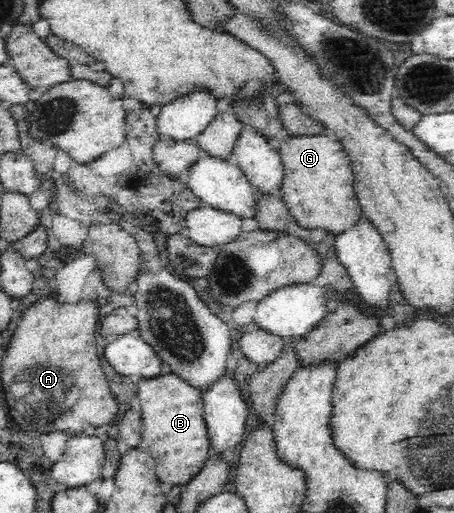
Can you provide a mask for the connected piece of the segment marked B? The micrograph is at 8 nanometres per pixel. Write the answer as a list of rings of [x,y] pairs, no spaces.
[[[168,371],[157,378],[141,379],[138,383],[141,401],[142,441],[139,448],[146,449],[157,467],[157,479],[174,488],[186,486],[201,473],[209,452],[209,433],[203,418],[202,391],[187,384]]]

